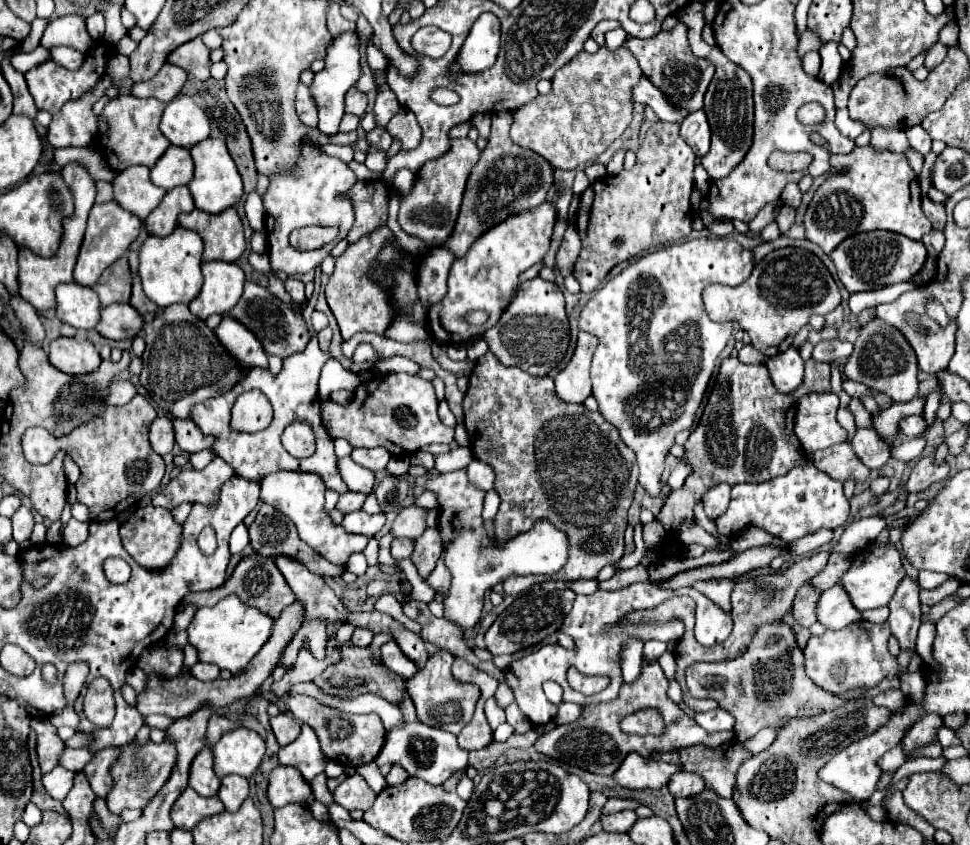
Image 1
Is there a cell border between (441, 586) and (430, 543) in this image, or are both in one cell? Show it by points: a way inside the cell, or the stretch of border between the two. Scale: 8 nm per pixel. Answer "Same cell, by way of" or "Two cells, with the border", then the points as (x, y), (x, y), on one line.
Two cells, with the border (427, 579), (429, 577), (429, 574), (431, 574), (431, 572), (433, 572), (433, 570), (436, 568), (437, 562), (441, 558), (443, 558)

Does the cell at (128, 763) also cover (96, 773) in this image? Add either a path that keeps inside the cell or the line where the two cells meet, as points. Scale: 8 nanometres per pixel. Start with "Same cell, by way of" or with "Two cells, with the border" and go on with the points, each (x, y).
Two cells, with the border (106, 799), (114, 786), (111, 768), (121, 757), (121, 754), (124, 752), (123, 748)

